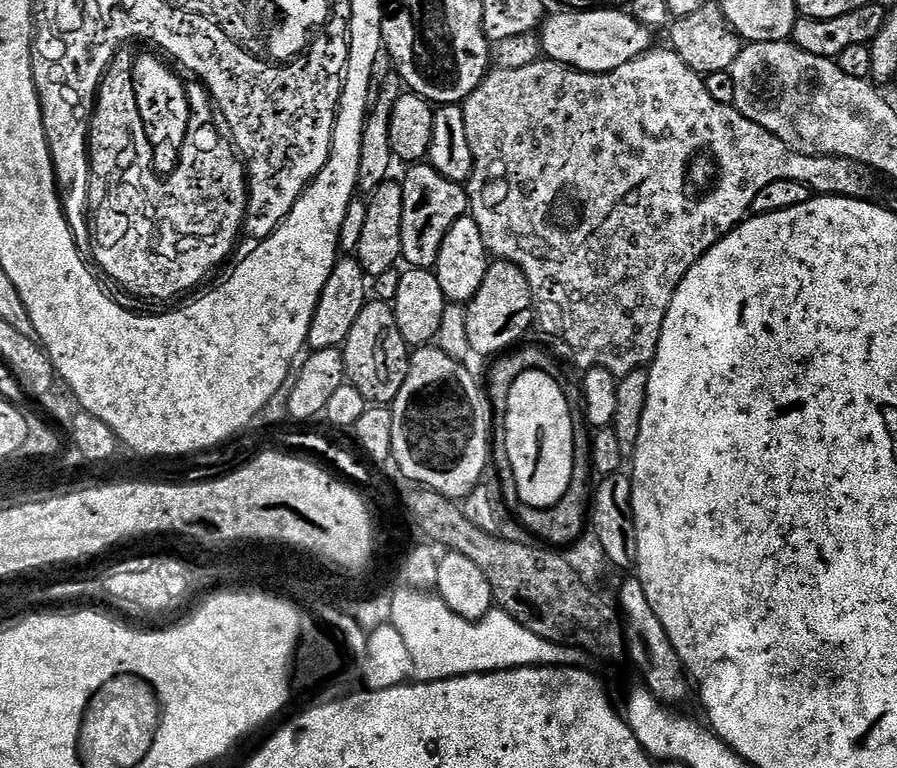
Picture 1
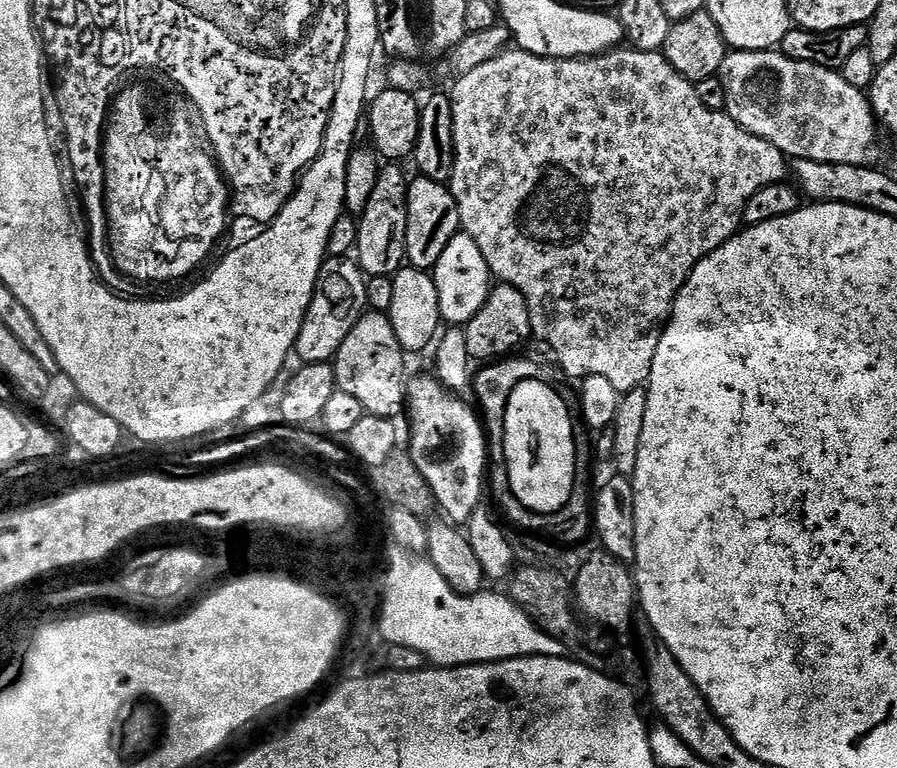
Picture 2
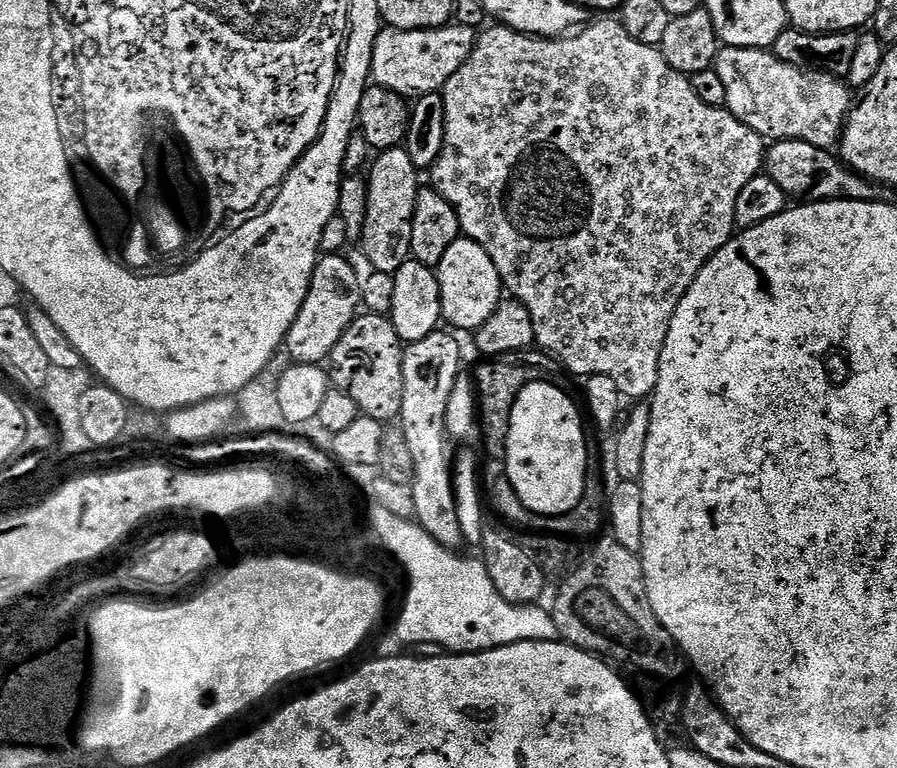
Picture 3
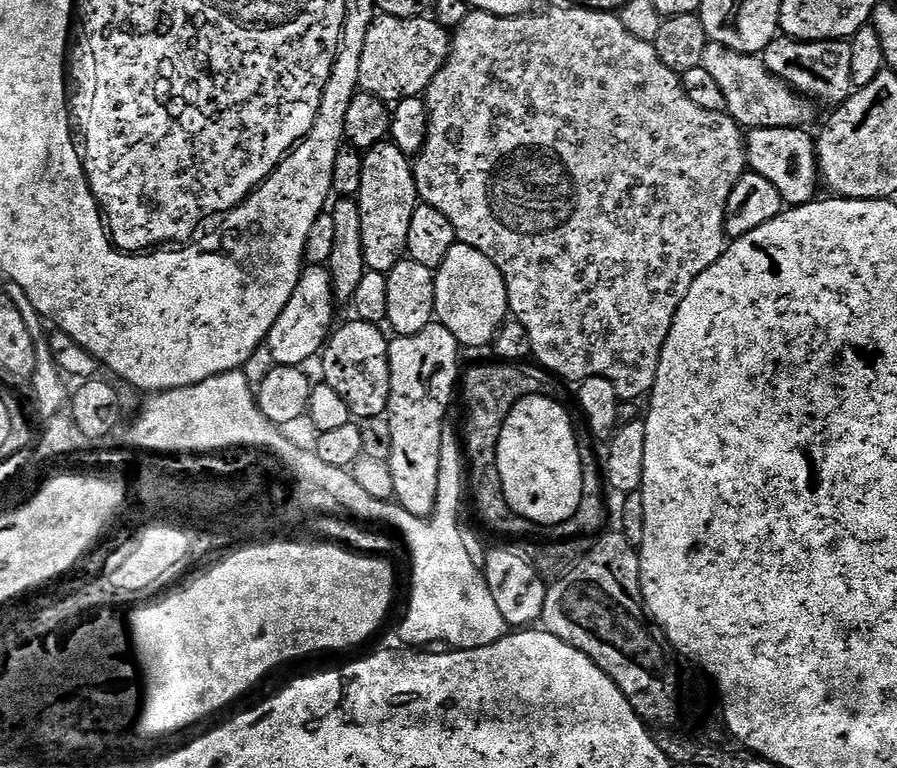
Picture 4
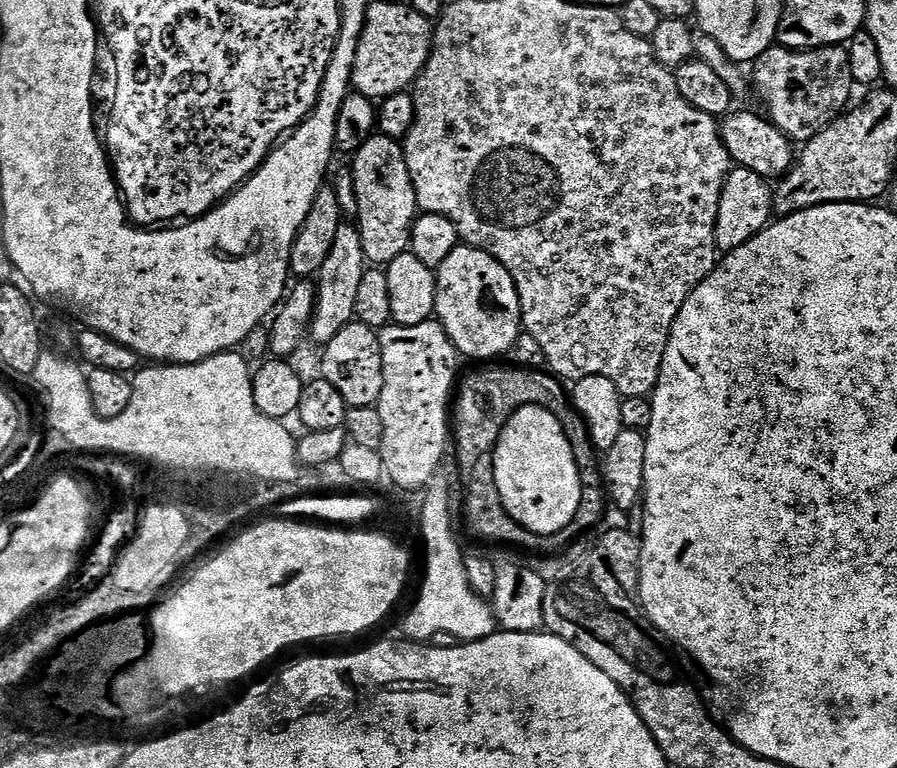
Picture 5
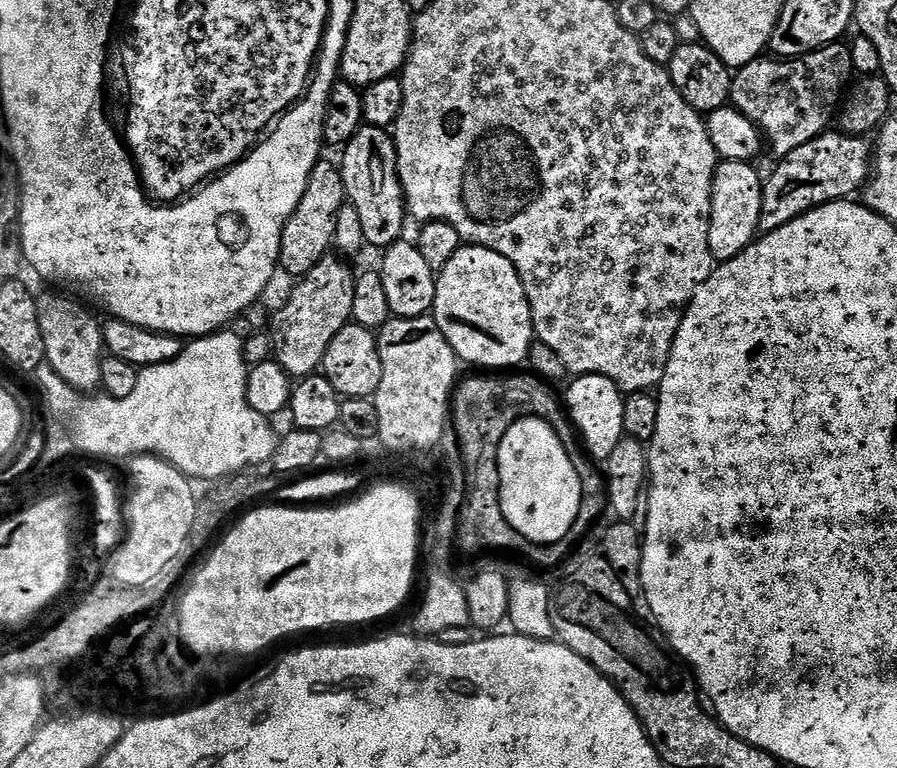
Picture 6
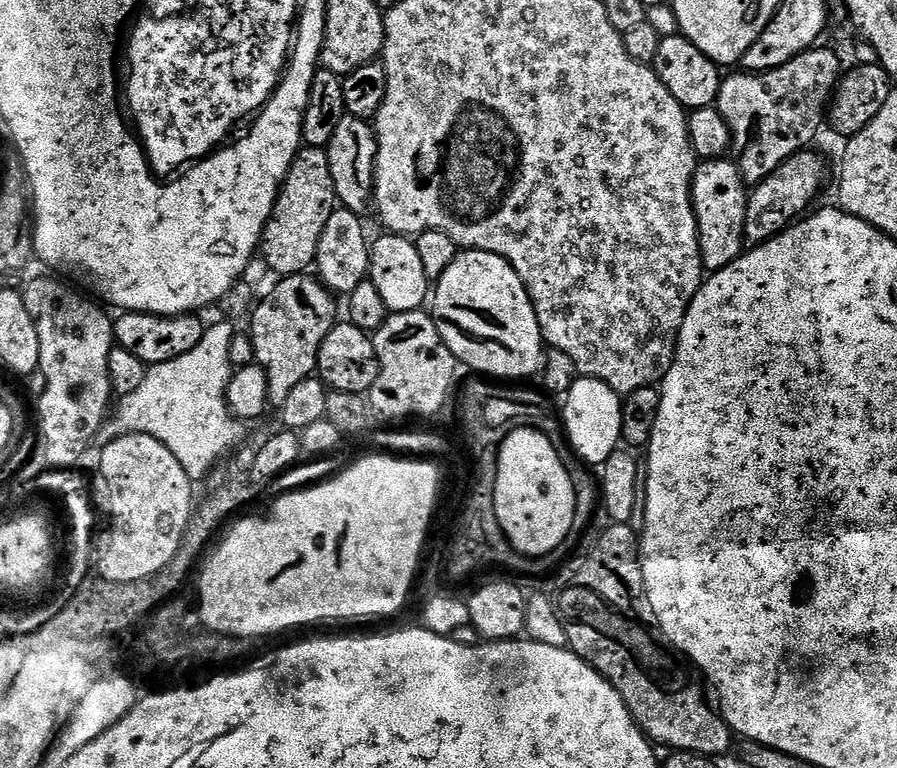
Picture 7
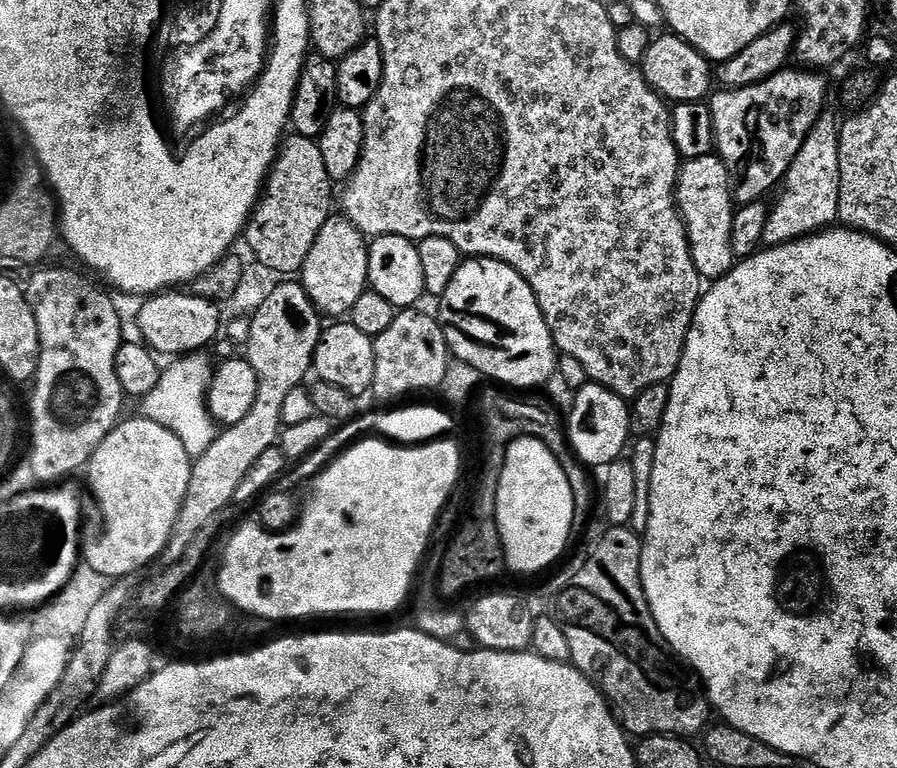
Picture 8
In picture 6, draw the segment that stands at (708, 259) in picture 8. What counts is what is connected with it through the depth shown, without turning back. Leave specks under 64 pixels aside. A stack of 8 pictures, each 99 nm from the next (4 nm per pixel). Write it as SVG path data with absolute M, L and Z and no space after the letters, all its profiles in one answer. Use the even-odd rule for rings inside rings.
M720 160L712 178L710 202L710 232L708 242L713 261L723 262L742 254L757 239L760 232L759 215L762 212L765 181L752 169L749 162Z

